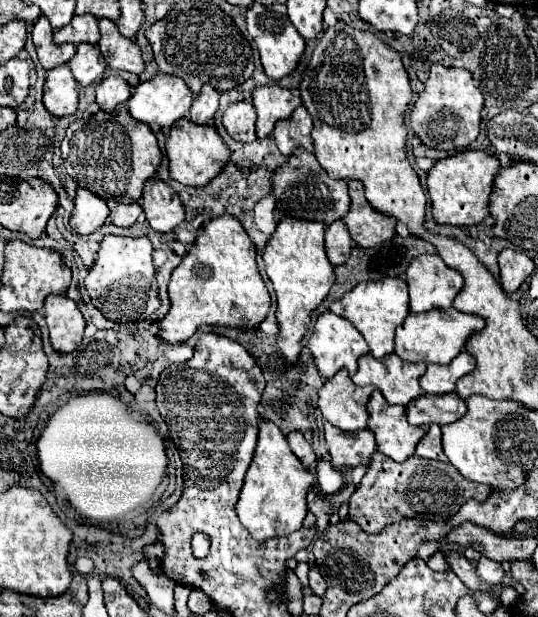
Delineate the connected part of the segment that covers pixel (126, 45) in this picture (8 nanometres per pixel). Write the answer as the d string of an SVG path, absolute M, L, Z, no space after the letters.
M99 19L99 49L111 69L141 73L145 63L141 59L141 51L135 41L123 37L115 25L115 21Z

